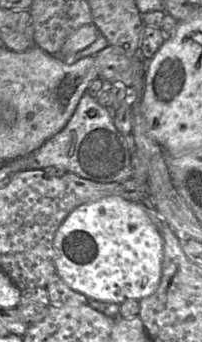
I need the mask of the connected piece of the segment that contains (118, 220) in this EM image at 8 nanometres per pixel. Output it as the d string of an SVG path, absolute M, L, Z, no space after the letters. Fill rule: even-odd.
M105 197L75 208L54 239L56 274L88 299L122 304L150 296L162 275L163 238L147 214L121 197Z

